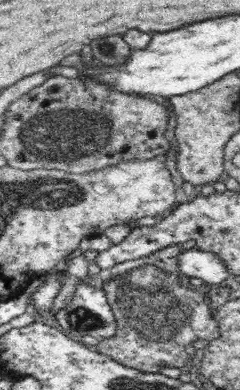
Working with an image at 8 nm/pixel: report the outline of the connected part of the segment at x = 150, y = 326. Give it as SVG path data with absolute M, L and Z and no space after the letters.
M145 265L103 283L107 301L116 317L116 334L110 338L98 339L97 351L126 367L140 369L144 373L159 373L160 366L184 366L189 356L186 352L188 344L198 346L219 337L220 331L215 321L216 311L210 309L214 294L200 295L196 291L184 288L176 279L177 276L174 274L167 274L154 266Z

